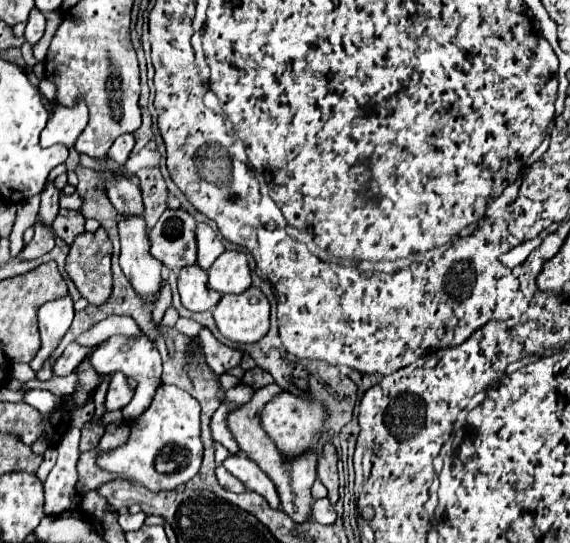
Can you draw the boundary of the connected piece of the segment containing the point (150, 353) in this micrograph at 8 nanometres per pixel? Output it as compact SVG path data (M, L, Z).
M115 335L115 337L107 339L101 347L97 347L93 351L93 355L89 357L89 361L91 361L93 369L99 375L121 371L127 377L133 377L137 381L137 387L132 400L122 409L123 417L127 421L129 419L135 419L137 415L141 415L151 405L157 387L162 383L161 374L163 371L163 363L161 363L161 355L159 355L159 351L155 349L155 345L145 335L139 337L139 339L127 339L127 337Z

